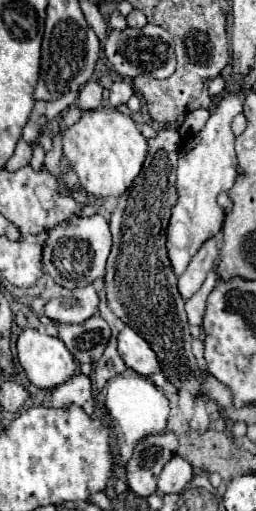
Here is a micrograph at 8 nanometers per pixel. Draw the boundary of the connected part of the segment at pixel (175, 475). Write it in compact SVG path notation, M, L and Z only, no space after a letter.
M174 455L158 475L158 489L162 493L182 493L192 475L192 465L180 455Z

